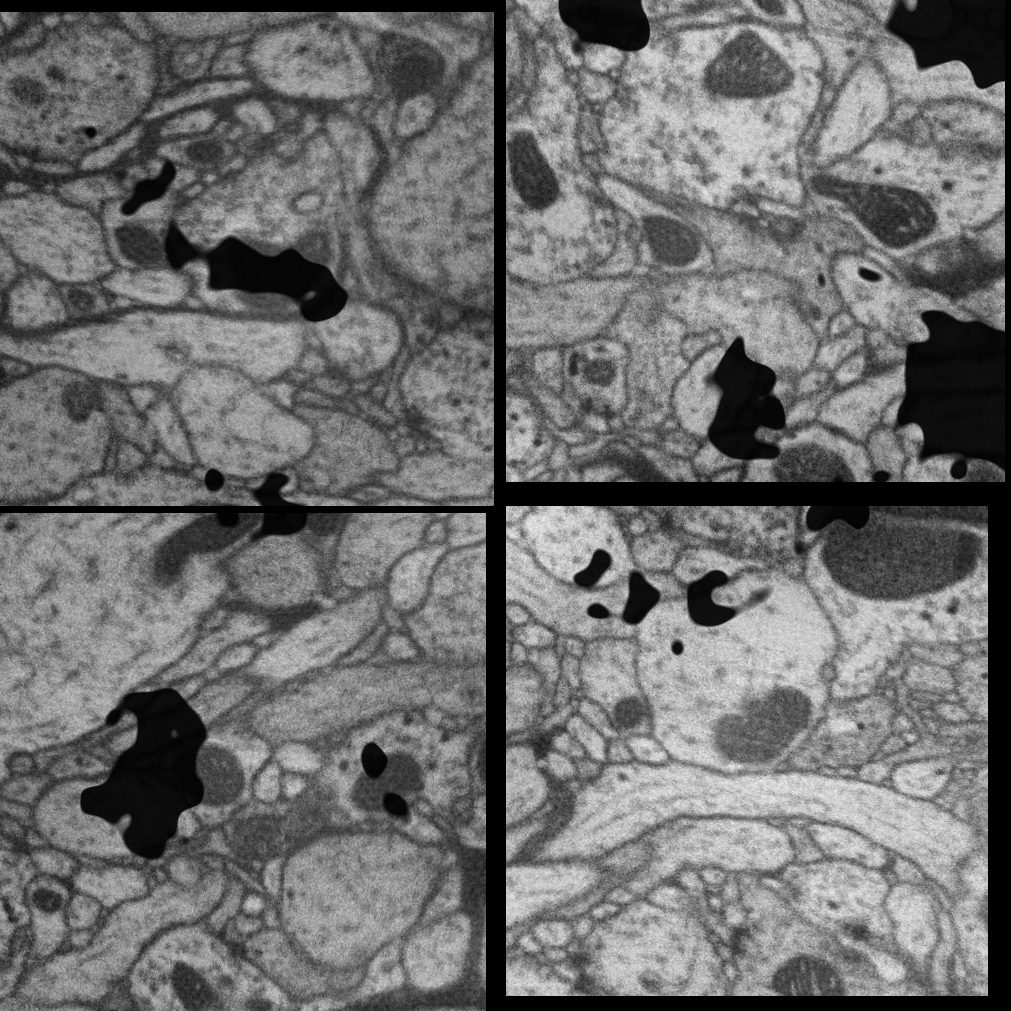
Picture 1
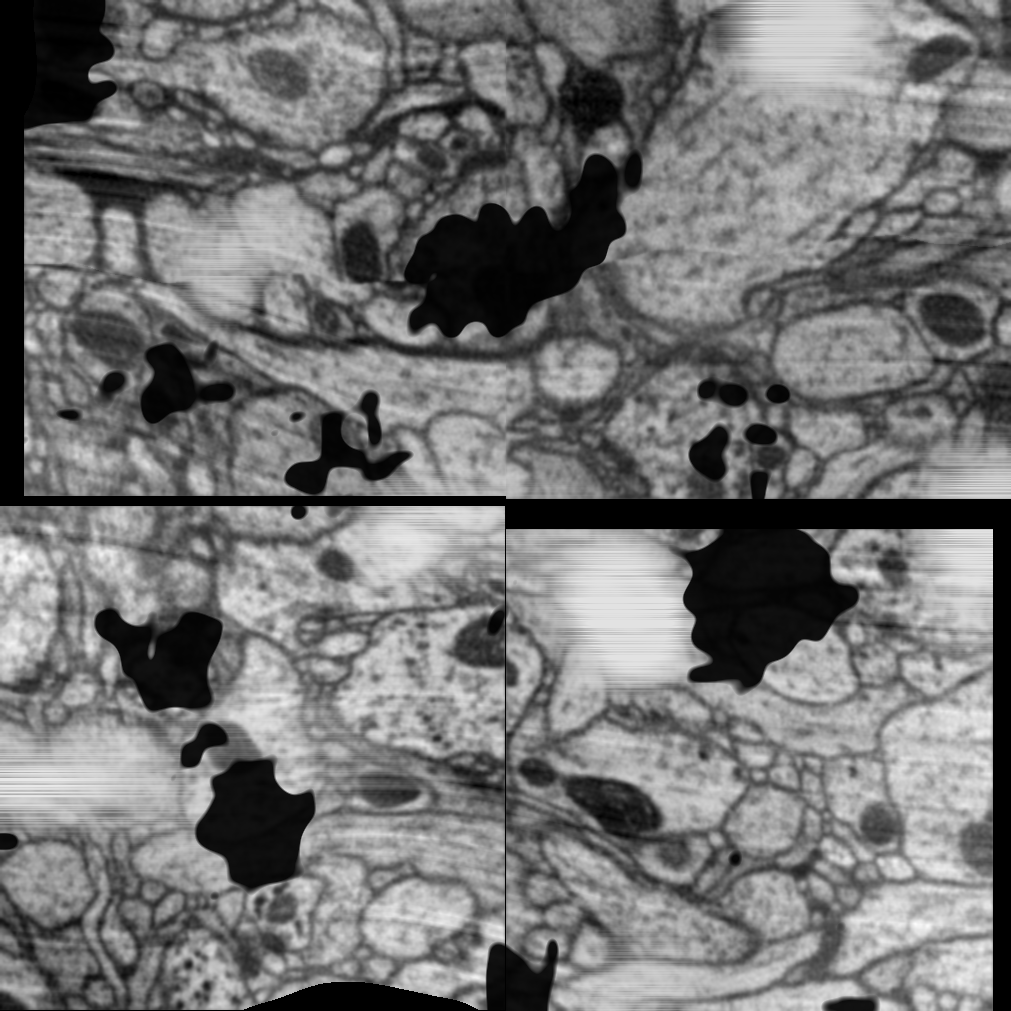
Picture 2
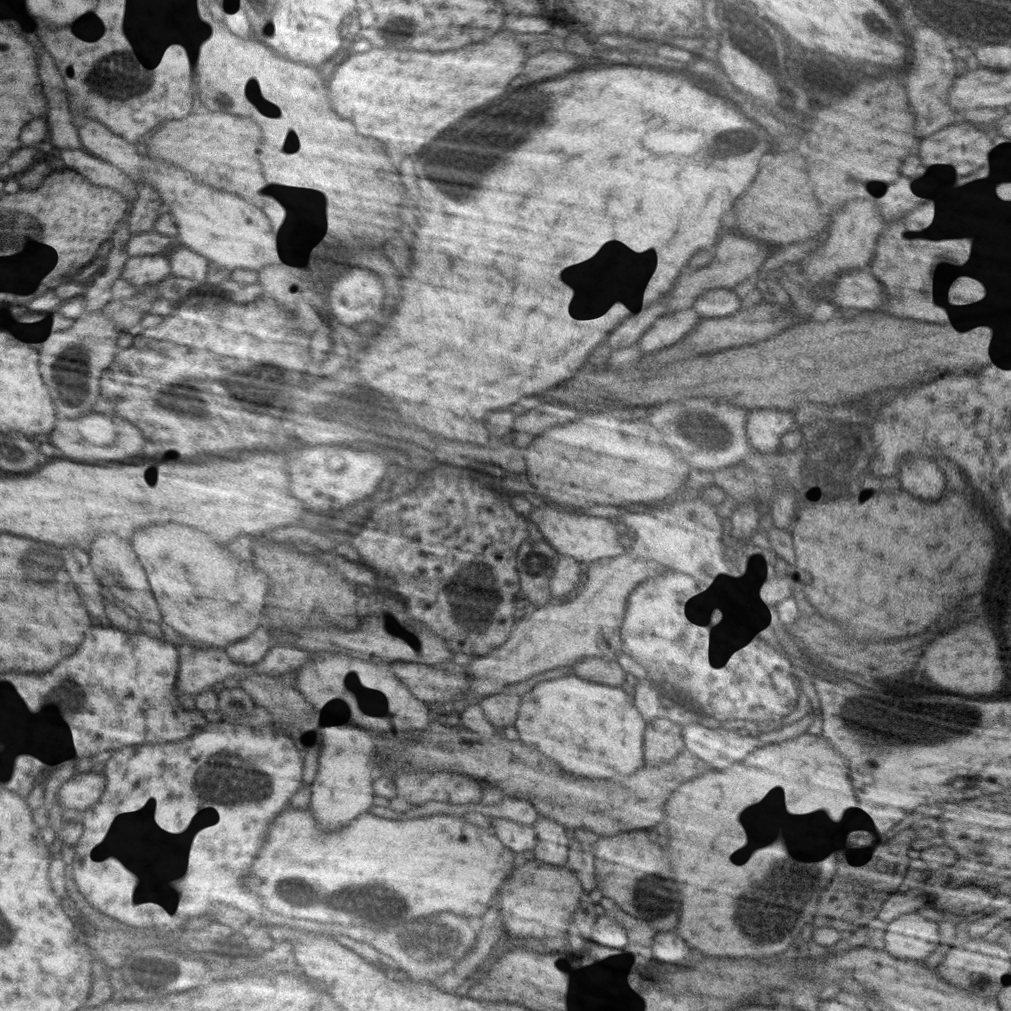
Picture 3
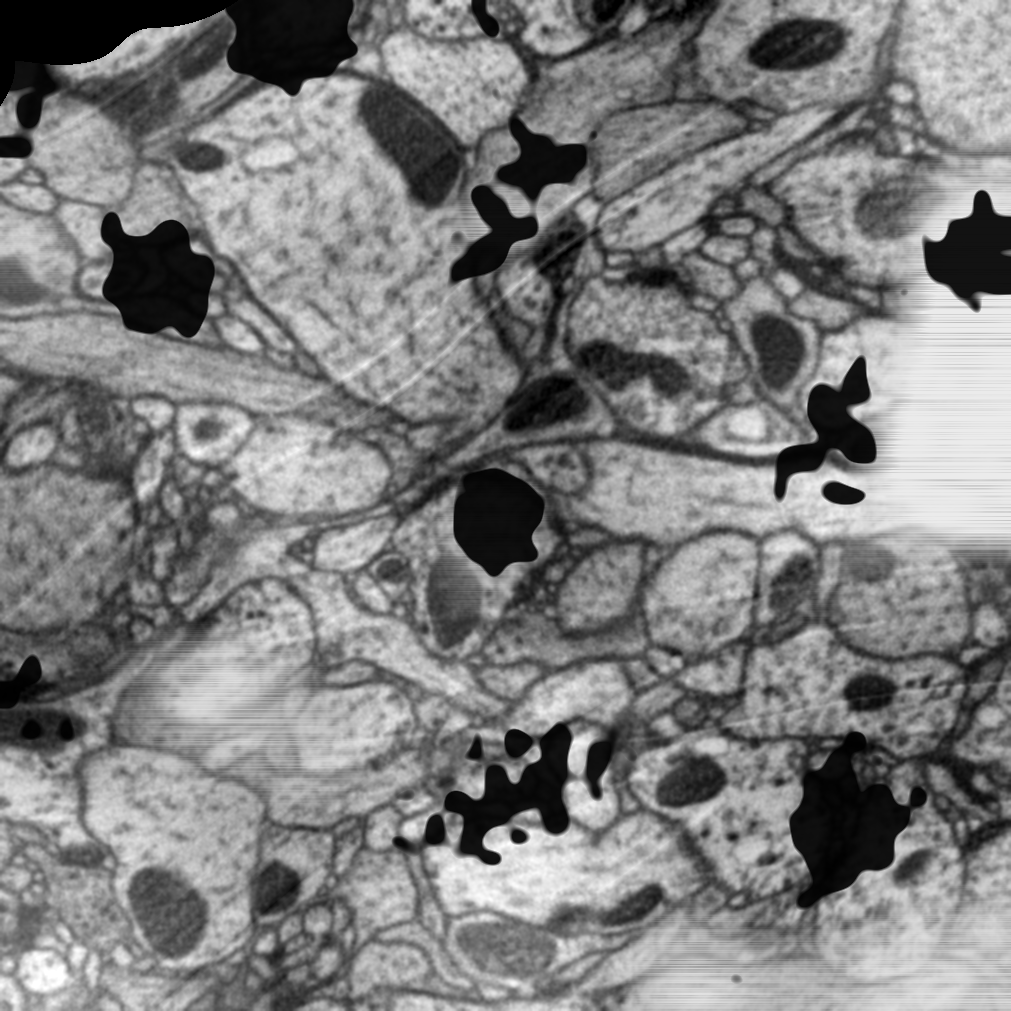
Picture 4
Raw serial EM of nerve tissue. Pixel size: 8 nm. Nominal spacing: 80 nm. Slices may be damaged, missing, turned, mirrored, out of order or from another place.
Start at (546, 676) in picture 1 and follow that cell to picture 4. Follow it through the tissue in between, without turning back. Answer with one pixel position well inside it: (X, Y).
(380, 833)

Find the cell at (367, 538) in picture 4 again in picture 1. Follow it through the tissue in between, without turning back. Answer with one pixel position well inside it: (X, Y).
(115, 884)

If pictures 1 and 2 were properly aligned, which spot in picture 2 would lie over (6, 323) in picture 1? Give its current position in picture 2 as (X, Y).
(256, 331)

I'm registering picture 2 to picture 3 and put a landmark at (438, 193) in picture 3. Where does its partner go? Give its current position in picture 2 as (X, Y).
(714, 51)

